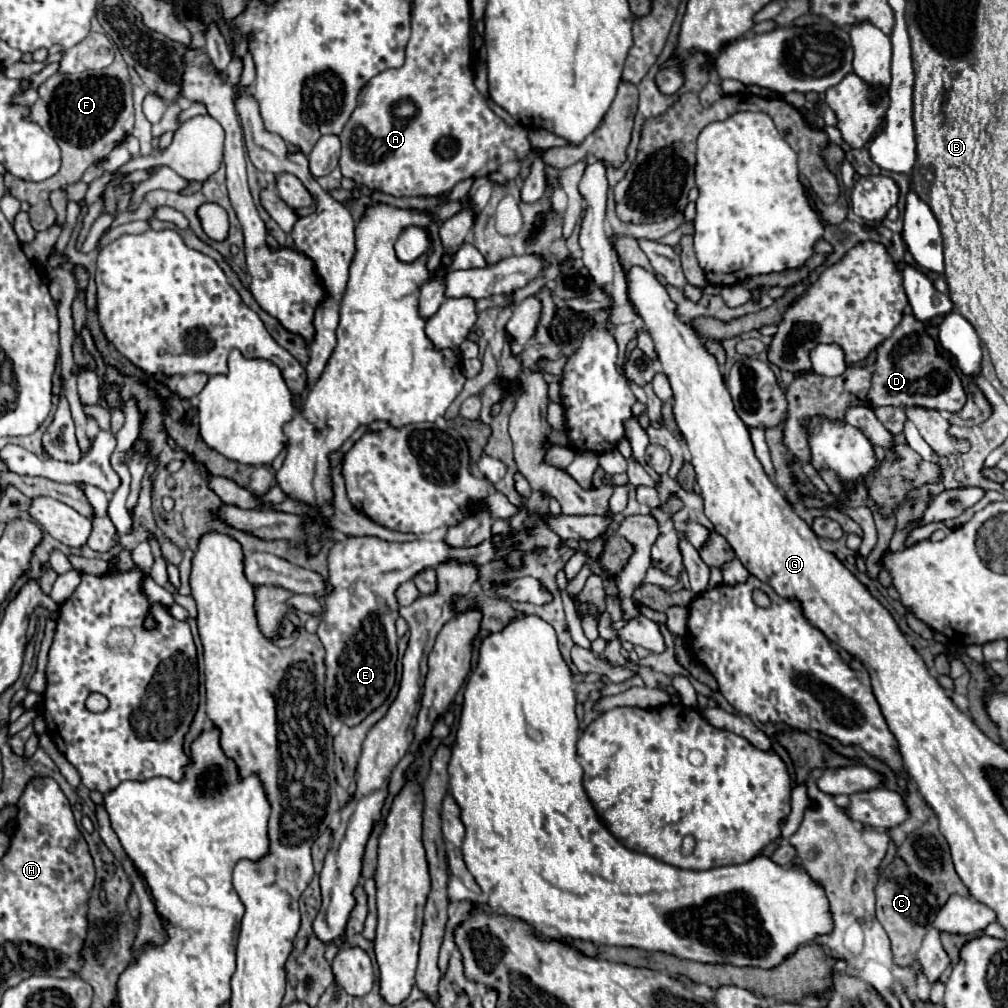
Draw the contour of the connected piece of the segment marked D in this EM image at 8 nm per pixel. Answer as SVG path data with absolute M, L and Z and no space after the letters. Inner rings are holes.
M903 316L895 332L877 348L875 372L867 394L869 406L897 406L907 408L935 408L939 412L957 412L965 404L965 390L951 356L941 354L939 344L925 332L923 322L915 316Z

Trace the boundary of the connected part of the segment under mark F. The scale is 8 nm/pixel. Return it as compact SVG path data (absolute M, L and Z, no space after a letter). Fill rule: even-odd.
M111 64L109 68L103 68L99 72L53 74L45 84L39 86L39 98L37 98L37 102L29 110L29 120L35 122L35 124L39 124L47 134L55 134L55 140L61 146L61 154L63 154L61 170L53 178L49 178L45 182L39 182L39 184L19 180L19 178L11 176L9 172L5 172L3 178L5 178L7 194L11 194L17 200L27 200L31 204L31 210L29 210L31 226L37 232L41 232L43 230L43 208L47 208L45 204L49 202L51 186L65 186L65 184L79 182L81 176L83 176L83 172L91 164L101 162L119 142L123 142L129 136L129 130L133 128L133 98L131 98L131 80L129 80L127 66L125 64Z

